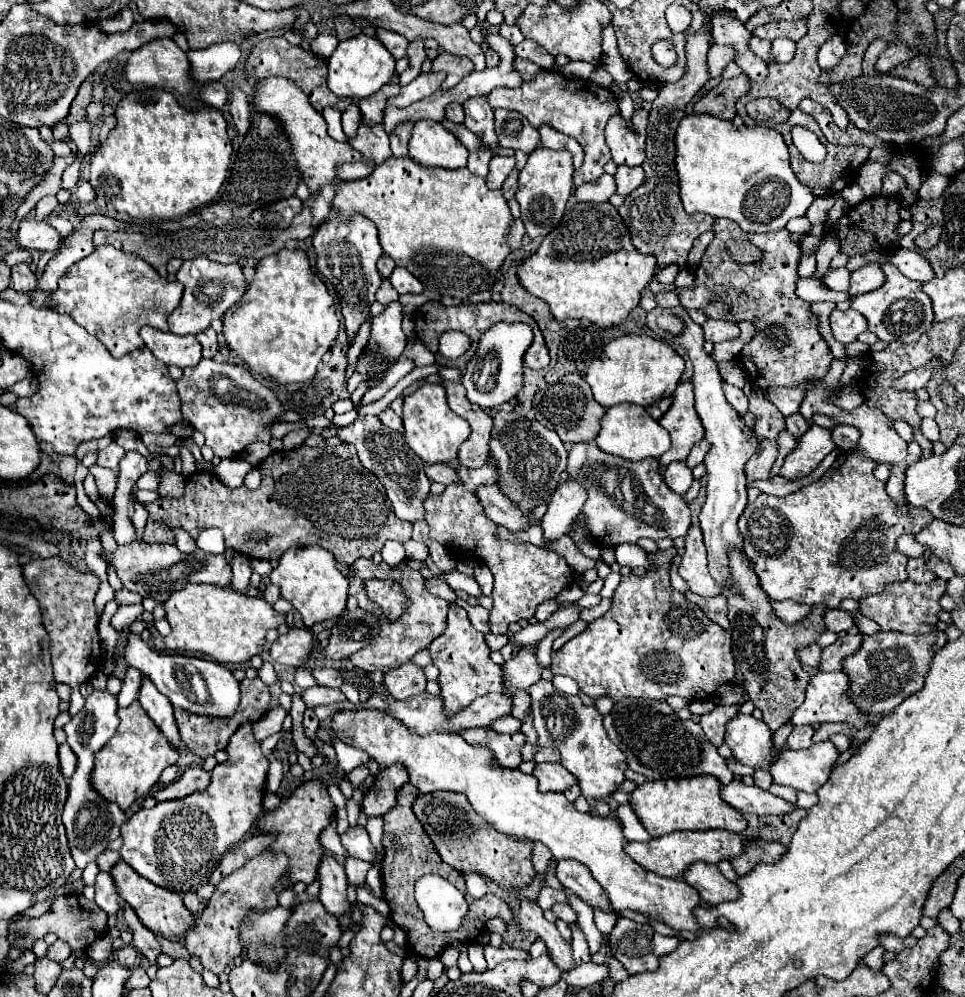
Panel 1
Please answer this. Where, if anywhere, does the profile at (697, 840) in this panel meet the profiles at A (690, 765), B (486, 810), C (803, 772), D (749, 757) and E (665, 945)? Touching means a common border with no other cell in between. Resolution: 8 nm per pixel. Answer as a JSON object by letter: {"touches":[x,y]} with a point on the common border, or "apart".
{"A":"apart","B":{"touches":[646,868]},"C":"apart","D":"apart","E":"apart"}

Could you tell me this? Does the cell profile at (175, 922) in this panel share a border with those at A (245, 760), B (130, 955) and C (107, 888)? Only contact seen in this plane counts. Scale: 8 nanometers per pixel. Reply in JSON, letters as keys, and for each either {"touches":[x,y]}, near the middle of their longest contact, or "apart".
{"A":{"touches":[148,879]},"B":"apart","C":{"touches":[116,888]}}

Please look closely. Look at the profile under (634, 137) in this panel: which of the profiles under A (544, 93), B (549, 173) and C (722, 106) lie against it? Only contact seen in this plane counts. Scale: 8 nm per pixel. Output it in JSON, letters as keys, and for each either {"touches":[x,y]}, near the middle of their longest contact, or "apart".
{"A":{"touches":[605,137]},"B":"apart","C":"apart"}

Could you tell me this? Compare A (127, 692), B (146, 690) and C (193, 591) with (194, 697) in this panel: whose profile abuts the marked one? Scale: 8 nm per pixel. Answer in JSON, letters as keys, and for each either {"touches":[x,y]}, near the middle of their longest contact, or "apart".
{"A":{"touches":[137,669]},"B":{"touches":[159,690]},"C":{"touches":[187,653]}}

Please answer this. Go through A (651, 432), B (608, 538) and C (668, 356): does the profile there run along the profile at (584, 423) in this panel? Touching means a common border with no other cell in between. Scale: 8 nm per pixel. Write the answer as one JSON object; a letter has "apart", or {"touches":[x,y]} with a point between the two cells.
{"A":{"touches":[599,425]},"B":{"touches":[583,442]},"C":{"touches":[592,392]}}

